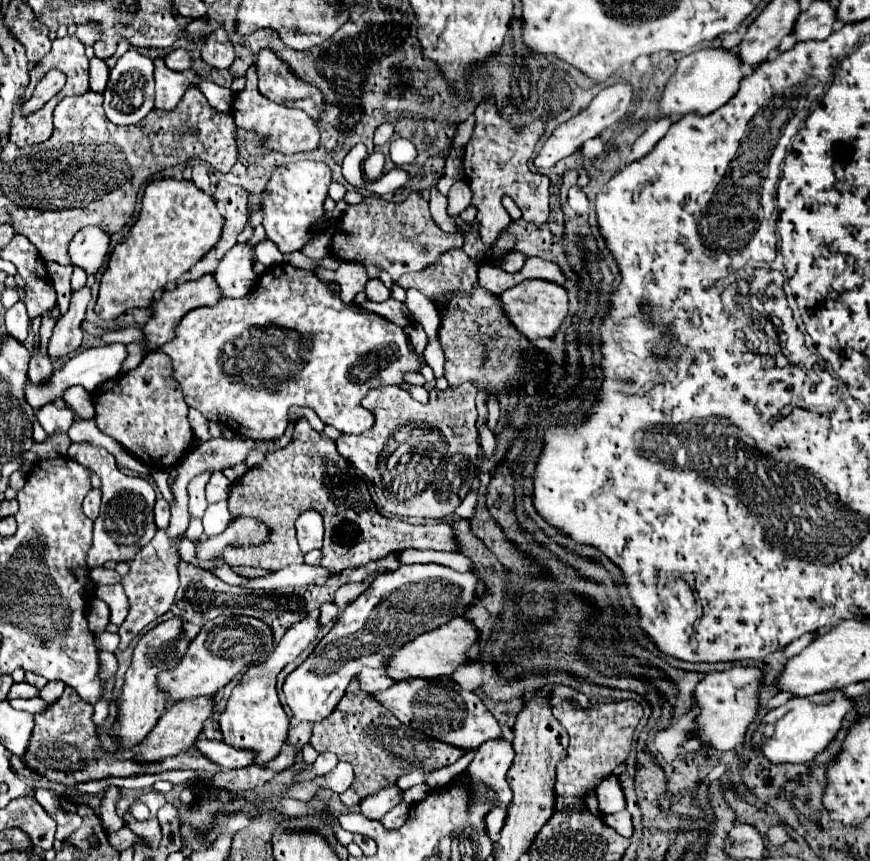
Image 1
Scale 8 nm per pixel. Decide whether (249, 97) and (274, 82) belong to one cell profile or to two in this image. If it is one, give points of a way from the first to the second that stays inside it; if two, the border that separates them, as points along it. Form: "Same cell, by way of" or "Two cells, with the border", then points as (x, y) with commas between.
Two cells, with the border (254, 64), (257, 66), (259, 91), (267, 99), (280, 103), (285, 107), (302, 109), (305, 113), (309, 114), (311, 119), (317, 122)

